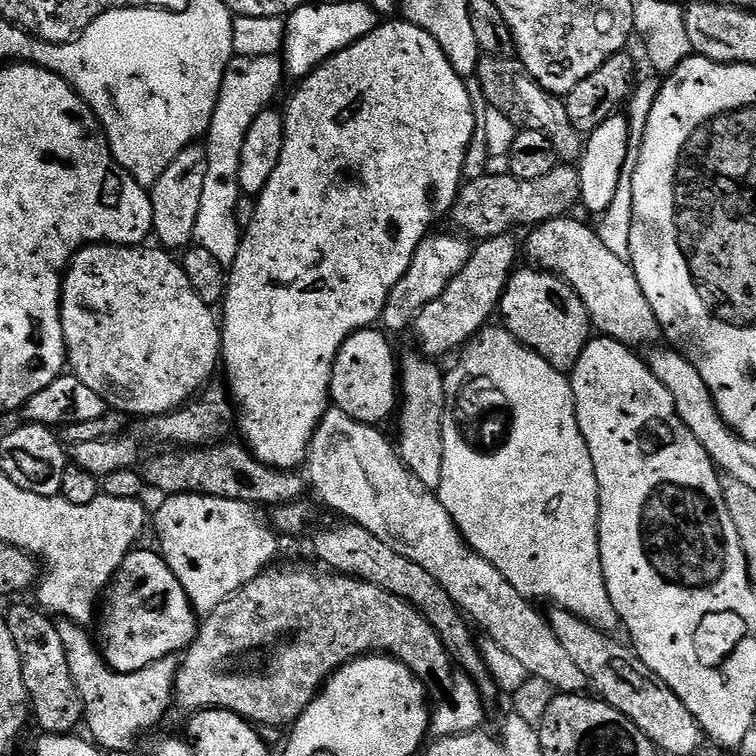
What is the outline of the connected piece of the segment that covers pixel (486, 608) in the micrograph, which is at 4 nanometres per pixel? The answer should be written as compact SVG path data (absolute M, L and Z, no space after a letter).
M329 407L326 415L320 420L312 445L308 447L306 476L311 487L313 484L317 494L334 511L341 512L344 515L341 517L345 521L370 530L370 534L382 538L386 546L410 558L410 562L418 562L422 570L427 570L435 580L442 582L442 590L446 590L446 594L454 598L465 617L470 618L477 629L480 627L485 632L483 635L493 640L497 648L506 650L510 658L518 658L518 662L526 666L529 677L536 679L537 676L542 683L556 688L552 690L560 694L583 693L586 681L582 670L578 670L578 666L570 662L570 654L562 650L562 642L558 642L554 630L548 625L545 613L539 612L536 609L539 607L529 597L518 594L518 590L514 590L514 586L510 586L510 582L502 578L502 574L493 564L486 562L464 541L454 518L450 518L446 506L442 506L439 495L433 489L422 486L418 478L414 478L410 469L401 462L399 451L394 447L393 441L391 444L380 431L379 427L351 420L341 408Z

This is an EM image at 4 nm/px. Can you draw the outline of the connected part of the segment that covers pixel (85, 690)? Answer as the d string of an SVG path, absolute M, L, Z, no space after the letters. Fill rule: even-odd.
M63 618L55 621L58 638L62 638L62 646L66 646L66 662L70 662L70 674L74 678L74 686L84 703L83 723L88 724L88 732L108 752L128 752L136 744L136 739L143 732L148 732L174 704L176 690L176 672L180 669L180 660L176 656L167 656L150 667L137 672L115 672L100 654L97 641L88 637L87 627L73 624Z

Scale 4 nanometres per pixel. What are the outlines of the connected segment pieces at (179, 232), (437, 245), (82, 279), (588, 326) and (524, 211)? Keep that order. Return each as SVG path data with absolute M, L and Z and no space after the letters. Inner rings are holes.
M193 142L166 166L166 174L152 185L152 230L157 240L165 249L184 250L193 243L194 222L198 222L198 209L202 207L202 190L206 187L206 166L208 154L205 145Z
M429 234L424 237L424 241L418 246L418 250L410 262L410 270L406 270L406 274L402 274L398 286L394 286L384 307L382 324L385 324L383 327L389 333L400 332L407 324L409 327L415 321L417 314L426 306L430 306L430 302L434 302L434 298L438 298L438 294L442 294L442 290L446 290L446 286L450 286L450 282L460 273L462 266L466 266L466 262L474 251L473 245L463 235L455 235Z
M90 244L87 248L80 249L73 256L72 263L68 265L62 276L60 317L62 318L66 364L71 375L78 377L82 382L86 382L86 386L90 386L90 390L94 390L94 394L98 394L106 401L109 409L123 412L129 417L155 418L165 416L167 412L175 412L177 408L183 408L215 377L212 375L218 372L222 364L222 349L220 347L222 324L217 313L216 316L212 313L215 312L213 305L202 302L202 298L198 298L198 294L194 294L194 286L190 286L190 278L186 278L183 263L179 259L171 260L168 257L171 255L163 247L148 247L125 246L123 244Z
M536 266L527 267L513 271L508 279L500 299L499 319L504 319L501 320L503 327L508 329L511 336L546 358L550 366L570 370L578 358L582 358L582 350L586 350L589 340L593 339L592 320L582 298L564 281L563 276Z
M568 162L550 170L546 178L527 180L511 174L481 174L477 180L470 180L456 195L456 201L450 209L450 217L452 216L453 222L461 228L457 228L461 233L467 234L476 242L509 235L516 230L512 228L527 229L529 226L545 224L547 220L557 220L559 216L569 215L573 211L571 208L580 204L580 169Z

